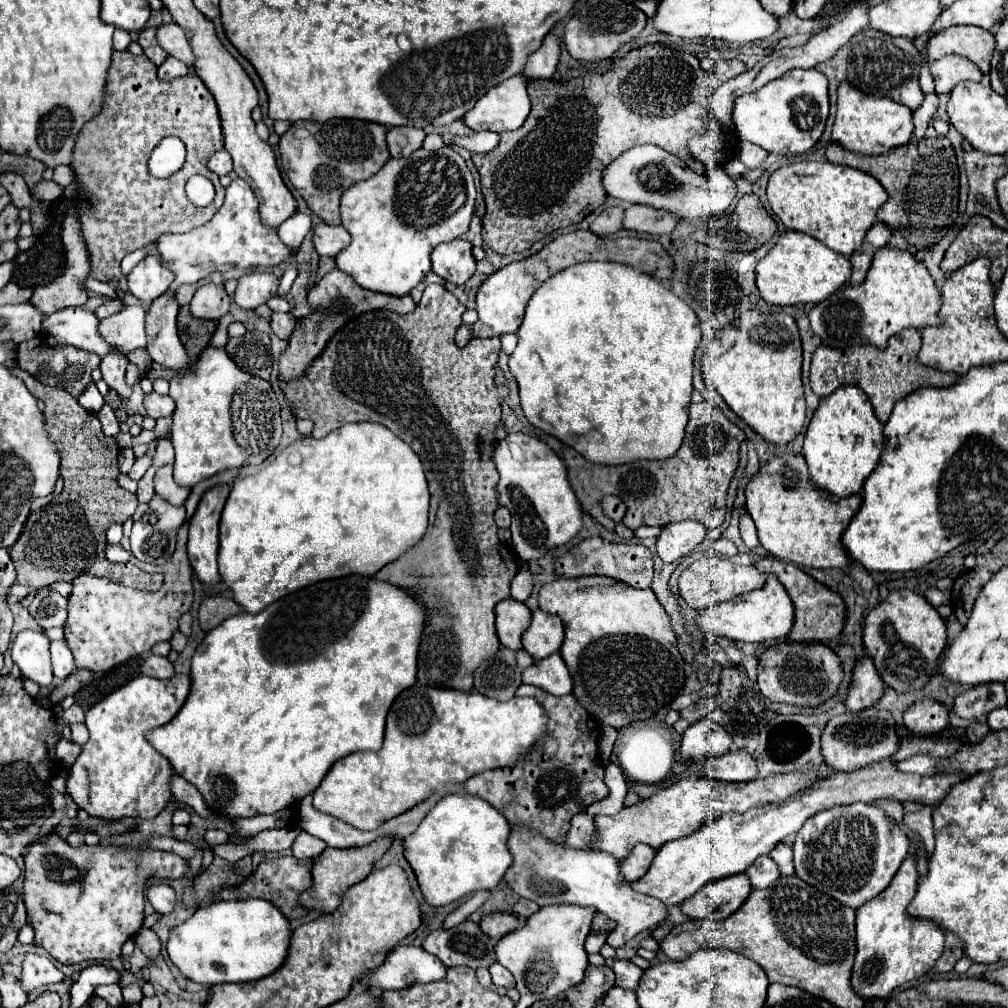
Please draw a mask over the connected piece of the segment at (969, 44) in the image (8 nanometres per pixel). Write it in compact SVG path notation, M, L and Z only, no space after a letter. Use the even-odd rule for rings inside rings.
M955 25L931 35L925 47L925 55L935 61L939 57L957 53L975 61L975 65L987 75L991 55L995 49L993 45L995 37L991 31L973 25Z

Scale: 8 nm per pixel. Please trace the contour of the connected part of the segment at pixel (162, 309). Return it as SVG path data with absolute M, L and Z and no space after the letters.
M165 291L151 303L145 317L147 353L169 369L187 369L189 359L177 335L177 311L179 303L173 291Z

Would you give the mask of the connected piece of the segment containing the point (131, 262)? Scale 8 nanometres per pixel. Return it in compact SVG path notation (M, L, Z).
M151 243L151 245L147 245L147 247L143 247L143 249L139 249L139 251L133 251L131 255L127 255L125 259L123 259L123 263L121 263L121 271L125 273L125 275L129 275L131 273L131 269L147 255L147 251L149 249L155 249L155 243Z

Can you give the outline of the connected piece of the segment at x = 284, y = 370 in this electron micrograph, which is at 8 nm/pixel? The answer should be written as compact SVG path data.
M339 269L329 271L319 283L315 283L311 287L309 303L313 307L313 313L309 317L303 317L301 321L297 321L289 347L279 359L279 375L283 381L299 377L311 365L311 361L315 357L319 357L319 353L323 351L323 347L327 345L331 335L337 329L341 329L343 323L347 323L349 319L353 319L365 311L371 311L371 309L389 309L395 313L411 313L417 307L417 303L411 299L411 295L395 297L395 295L385 295L385 293L375 293L375 291L363 289L353 281L351 275L347 275Z

